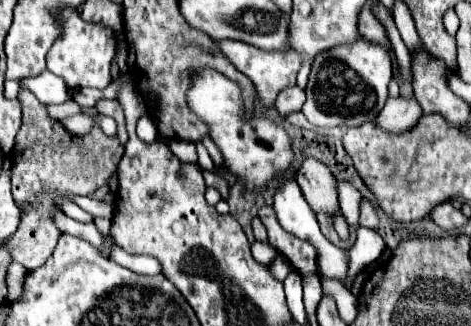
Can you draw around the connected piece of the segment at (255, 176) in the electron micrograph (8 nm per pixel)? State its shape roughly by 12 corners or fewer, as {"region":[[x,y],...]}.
{"region":[[195,71],[189,107],[249,191],[293,159],[289,135],[243,121],[241,89]]}

